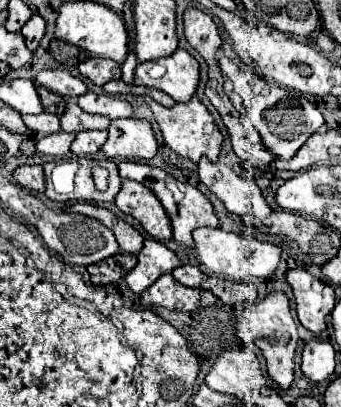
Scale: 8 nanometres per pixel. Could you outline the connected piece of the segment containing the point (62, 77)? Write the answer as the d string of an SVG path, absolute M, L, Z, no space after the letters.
M56 69L40 71L36 77L36 85L50 89L66 99L76 99L88 91L88 87L78 77L74 77L68 71L56 71Z

